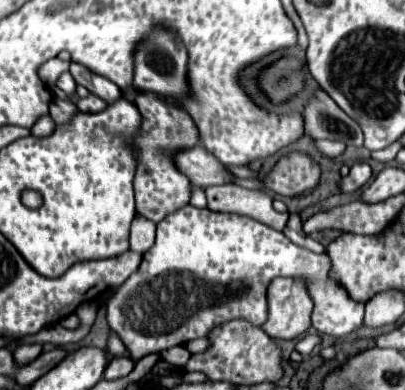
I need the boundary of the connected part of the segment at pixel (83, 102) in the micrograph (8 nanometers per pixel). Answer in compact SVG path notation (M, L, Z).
M89 93L87 97L79 99L77 107L79 107L83 113L99 113L99 111L103 111L103 109L107 107L107 103L105 103L101 97L95 97L93 93Z

